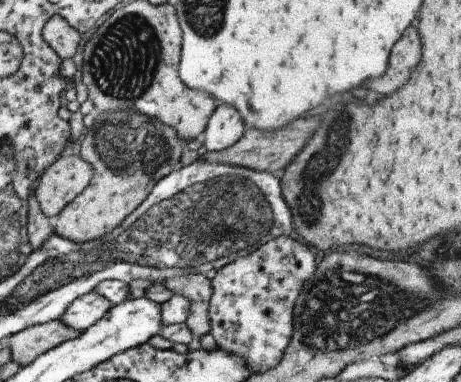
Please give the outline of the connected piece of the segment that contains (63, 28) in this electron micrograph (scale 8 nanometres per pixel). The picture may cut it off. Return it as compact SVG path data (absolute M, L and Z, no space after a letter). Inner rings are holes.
M52 16L42 29L46 42L56 51L56 54L64 60L72 58L78 50L78 44L82 40L81 33L61 16Z

